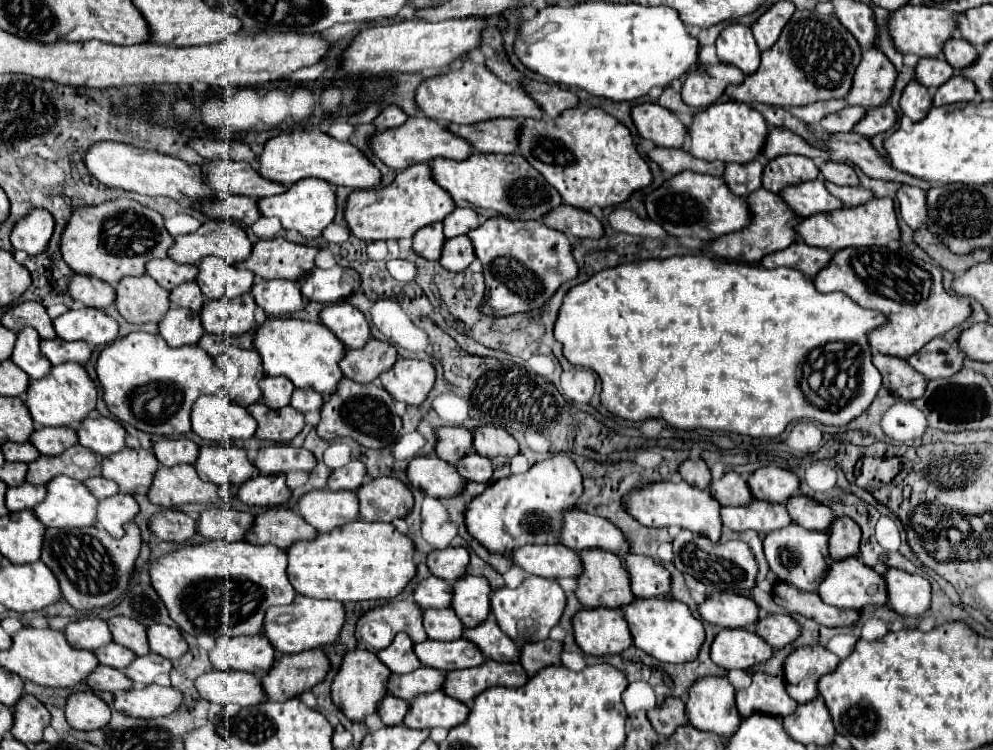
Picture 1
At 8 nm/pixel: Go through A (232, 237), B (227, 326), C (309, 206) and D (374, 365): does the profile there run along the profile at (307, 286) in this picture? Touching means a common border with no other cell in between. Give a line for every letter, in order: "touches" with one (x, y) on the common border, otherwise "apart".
A: apart
B: apart
C: apart
D: apart

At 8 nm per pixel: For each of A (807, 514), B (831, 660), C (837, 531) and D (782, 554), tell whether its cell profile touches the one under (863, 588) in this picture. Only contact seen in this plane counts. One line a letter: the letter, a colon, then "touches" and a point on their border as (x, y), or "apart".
A: apart
B: apart
C: touches (845, 558)
D: touches (823, 576)

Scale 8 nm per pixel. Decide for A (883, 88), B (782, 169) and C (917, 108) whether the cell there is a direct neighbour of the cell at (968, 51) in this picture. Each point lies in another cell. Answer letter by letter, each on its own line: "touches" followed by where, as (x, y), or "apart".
A: apart
B: apart
C: apart

